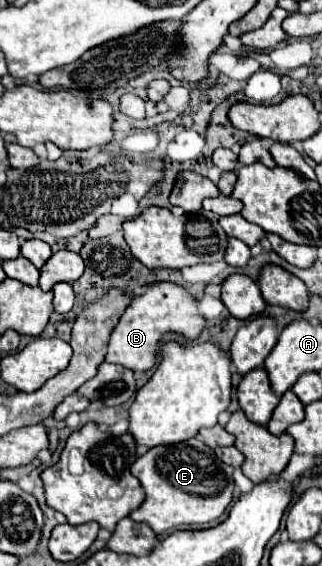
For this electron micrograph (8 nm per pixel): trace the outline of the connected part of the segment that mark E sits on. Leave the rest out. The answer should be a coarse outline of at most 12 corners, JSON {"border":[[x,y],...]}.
{"border":[[199,437],[131,465],[147,499],[129,517],[163,535],[233,501],[233,467]]}

